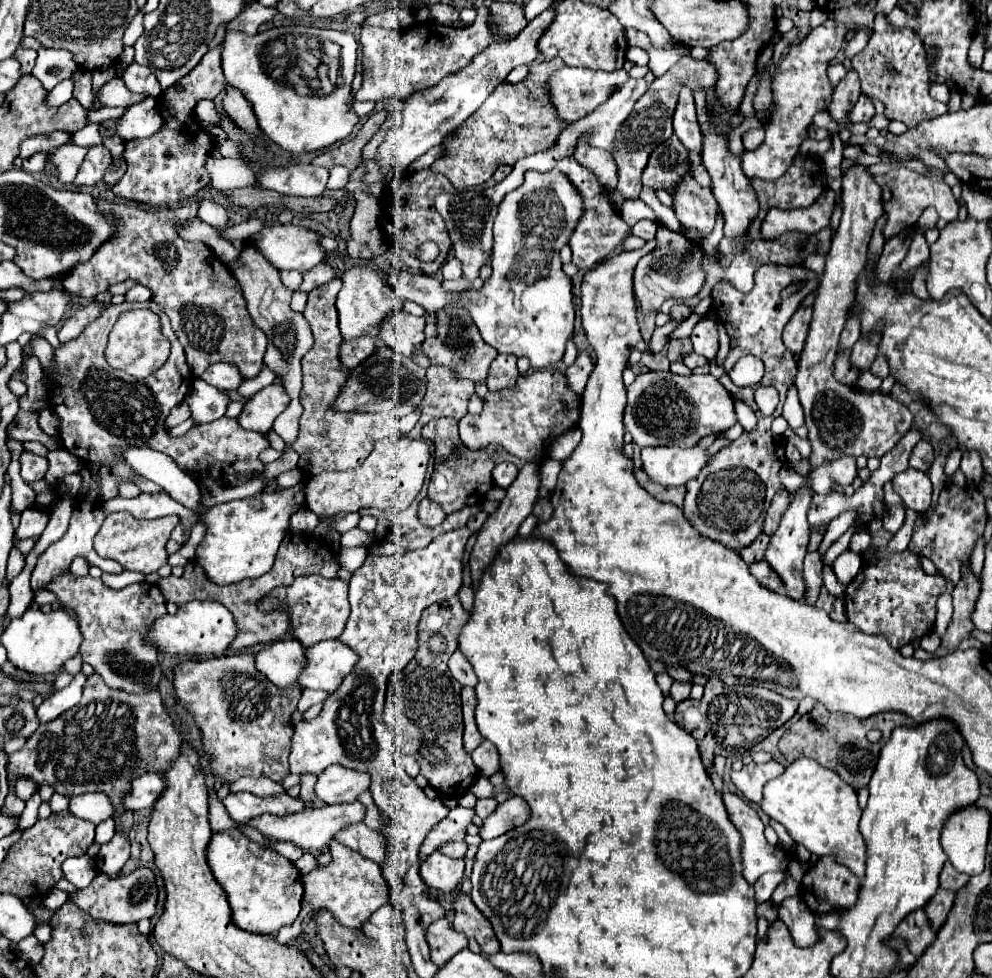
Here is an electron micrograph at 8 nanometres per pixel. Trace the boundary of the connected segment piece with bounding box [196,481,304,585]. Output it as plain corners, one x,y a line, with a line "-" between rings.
304,481
282,489
280,493
258,493
254,499
262,501
262,509
256,511
252,499
234,499
200,515
208,525
208,531
204,543
196,549
196,559
204,567
208,579
218,585
238,583
246,577
260,577
272,569
278,547
290,529
290,517
304,505

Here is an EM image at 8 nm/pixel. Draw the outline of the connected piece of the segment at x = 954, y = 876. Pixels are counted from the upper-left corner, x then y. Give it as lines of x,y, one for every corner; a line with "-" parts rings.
950,863
944,865
942,875
940,875
940,887
948,889
948,891
958,891
962,889
962,885
966,885
968,875
966,873
958,873

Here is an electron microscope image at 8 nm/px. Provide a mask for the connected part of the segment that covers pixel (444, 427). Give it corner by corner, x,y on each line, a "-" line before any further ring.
442,417
438,421
430,421
422,429
422,437
428,437
436,445
436,451
434,451
436,465
434,465
434,473
432,473
432,481
430,481
430,489
428,489
428,497
432,501
436,501
446,513
454,513
454,511
462,509
464,505
476,505
480,499
486,497
486,493
494,487
494,483
492,483
494,461
482,449
478,449
478,451
466,449
466,445
458,437
456,419

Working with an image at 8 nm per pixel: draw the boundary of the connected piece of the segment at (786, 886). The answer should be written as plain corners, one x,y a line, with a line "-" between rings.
792,878
785,879
774,890
771,900
774,903
780,904
786,896
793,896
800,894
800,884

